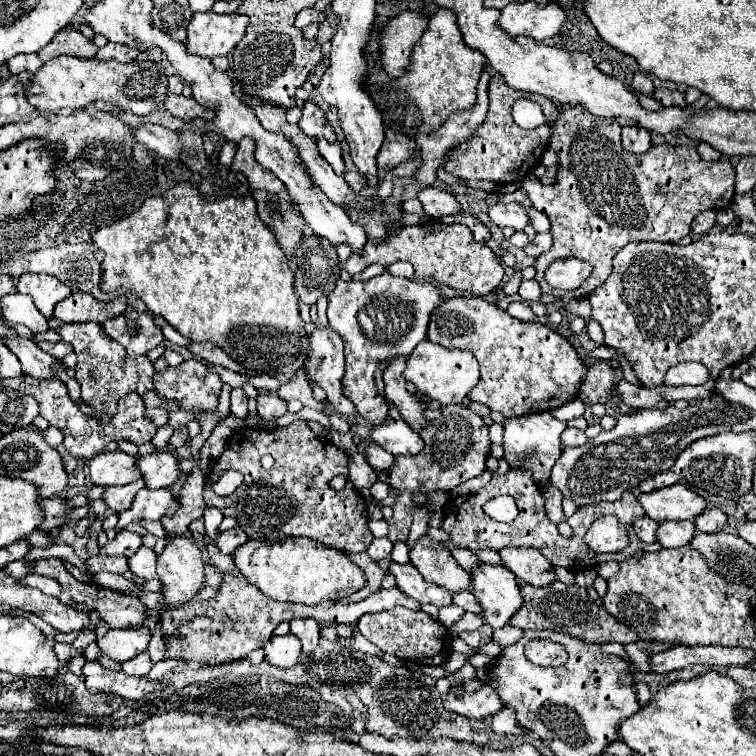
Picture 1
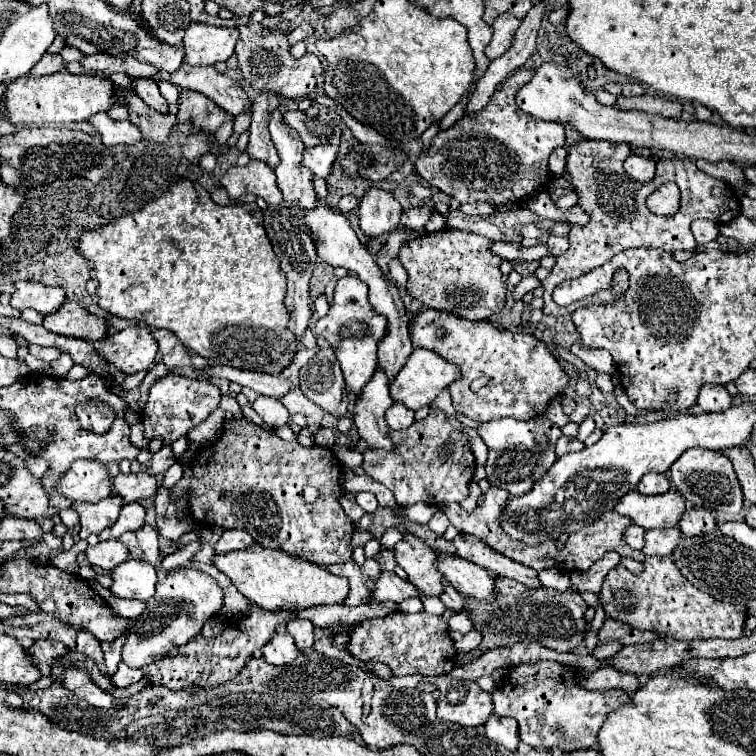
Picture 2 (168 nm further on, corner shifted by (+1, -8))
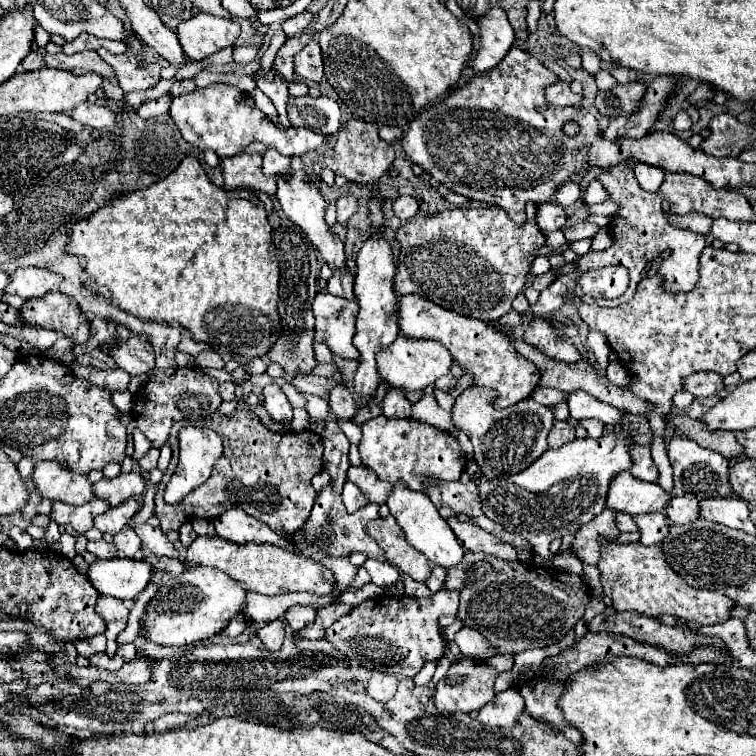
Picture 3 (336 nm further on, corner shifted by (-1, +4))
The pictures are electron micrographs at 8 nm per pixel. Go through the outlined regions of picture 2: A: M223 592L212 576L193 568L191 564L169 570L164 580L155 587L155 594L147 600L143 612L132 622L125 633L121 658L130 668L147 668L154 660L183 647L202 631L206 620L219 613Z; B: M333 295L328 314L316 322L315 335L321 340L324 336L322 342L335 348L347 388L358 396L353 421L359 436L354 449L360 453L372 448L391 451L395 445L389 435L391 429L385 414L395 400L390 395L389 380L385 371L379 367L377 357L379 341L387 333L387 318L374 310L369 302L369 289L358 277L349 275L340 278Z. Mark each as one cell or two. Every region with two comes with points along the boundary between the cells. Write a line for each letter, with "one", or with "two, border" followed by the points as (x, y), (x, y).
A: one
B: two, border (378, 367), (361, 388), (359, 397)

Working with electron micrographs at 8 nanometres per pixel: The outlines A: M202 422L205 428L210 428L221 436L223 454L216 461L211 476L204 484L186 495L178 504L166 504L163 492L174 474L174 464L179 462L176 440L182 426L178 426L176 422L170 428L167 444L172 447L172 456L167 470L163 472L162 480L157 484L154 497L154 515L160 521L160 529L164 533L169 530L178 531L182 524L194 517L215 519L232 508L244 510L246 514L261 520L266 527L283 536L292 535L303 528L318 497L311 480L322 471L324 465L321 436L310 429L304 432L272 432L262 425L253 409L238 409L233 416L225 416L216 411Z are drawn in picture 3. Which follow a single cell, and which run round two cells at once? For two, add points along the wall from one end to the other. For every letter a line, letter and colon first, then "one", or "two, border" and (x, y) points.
A: one

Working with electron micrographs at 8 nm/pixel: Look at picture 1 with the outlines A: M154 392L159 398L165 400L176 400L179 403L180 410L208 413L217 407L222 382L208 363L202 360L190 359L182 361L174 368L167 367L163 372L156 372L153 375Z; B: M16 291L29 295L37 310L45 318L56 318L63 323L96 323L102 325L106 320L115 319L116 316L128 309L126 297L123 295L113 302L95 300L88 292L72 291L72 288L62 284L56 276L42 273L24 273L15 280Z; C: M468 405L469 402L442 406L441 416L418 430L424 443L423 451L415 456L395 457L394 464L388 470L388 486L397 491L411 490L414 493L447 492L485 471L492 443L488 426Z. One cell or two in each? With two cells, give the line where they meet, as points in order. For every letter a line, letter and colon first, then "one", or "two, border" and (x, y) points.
A: one
B: two, border (72, 292), (54, 307), (53, 317)
C: one

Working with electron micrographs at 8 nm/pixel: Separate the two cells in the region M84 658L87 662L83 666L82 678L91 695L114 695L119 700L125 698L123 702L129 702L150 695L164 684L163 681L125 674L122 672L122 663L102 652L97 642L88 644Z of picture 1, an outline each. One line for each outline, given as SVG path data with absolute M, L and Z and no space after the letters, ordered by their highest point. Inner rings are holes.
M97 642L88 644L87 649L84 651L84 658L87 660L98 660L99 663L109 667L110 670L122 671L122 663L112 660L110 656L102 652Z
M86 660L83 676L87 691L91 695L114 695L123 702L139 700L159 690L163 681L147 680L144 677L129 676L122 671L110 670L98 660Z

